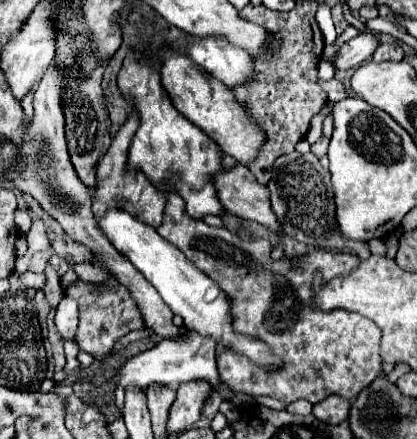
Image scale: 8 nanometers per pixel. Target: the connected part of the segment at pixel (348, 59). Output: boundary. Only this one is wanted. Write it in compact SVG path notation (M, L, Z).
M361 33L357 35L355 39L351 39L349 43L345 43L339 53L337 53L337 59L333 61L335 67L339 69L353 69L353 67L359 67L363 61L371 59L371 55L375 53L375 49L379 47L379 39L371 33Z

